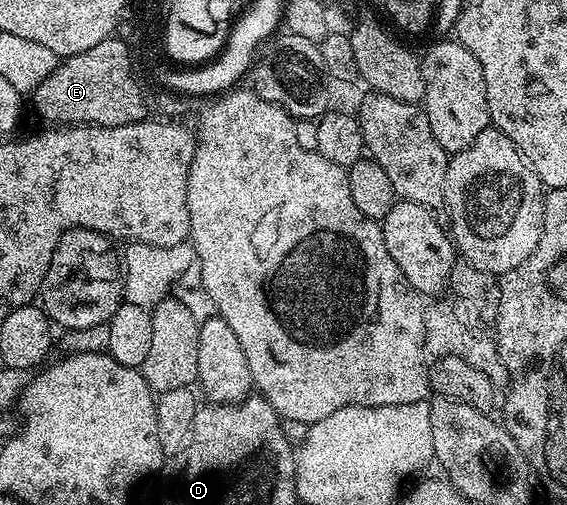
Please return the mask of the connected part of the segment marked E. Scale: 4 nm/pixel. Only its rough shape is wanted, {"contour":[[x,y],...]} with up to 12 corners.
{"contour":[[122,38],[67,56],[32,93],[35,117],[142,115]]}

